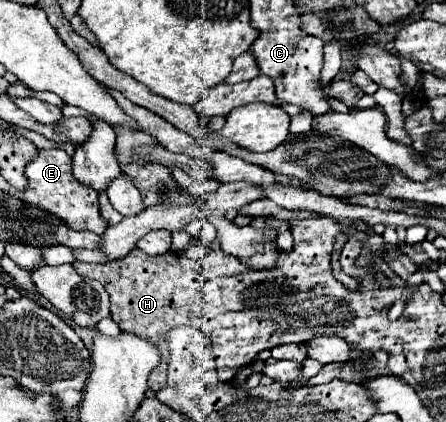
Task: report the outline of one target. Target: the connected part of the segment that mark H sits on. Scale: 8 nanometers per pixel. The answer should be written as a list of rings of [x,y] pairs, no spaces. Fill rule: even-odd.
[[[330,217],[290,219],[286,223],[294,247],[292,251],[278,251],[278,265],[274,269],[262,269],[262,273],[258,273],[258,269],[246,269],[236,257],[222,251],[208,251],[206,257],[190,261],[178,253],[150,257],[140,249],[132,249],[126,257],[112,263],[94,265],[76,261],[72,267],[78,275],[104,285],[112,299],[112,319],[122,331],[134,331],[162,347],[162,361],[148,379],[152,391],[160,391],[162,385],[166,385],[170,361],[166,335],[182,325],[194,327],[210,339],[218,379],[230,381],[240,367],[256,361],[262,349],[294,343],[294,317],[302,317],[302,321],[306,321],[306,317],[314,317],[314,321],[320,319],[320,313],[312,313],[312,307],[294,305],[308,297],[320,297],[322,291],[328,289],[328,285],[322,283],[334,279],[330,255],[336,235],[344,233],[344,229]],[[280,319],[284,319],[284,323],[280,323]]]

